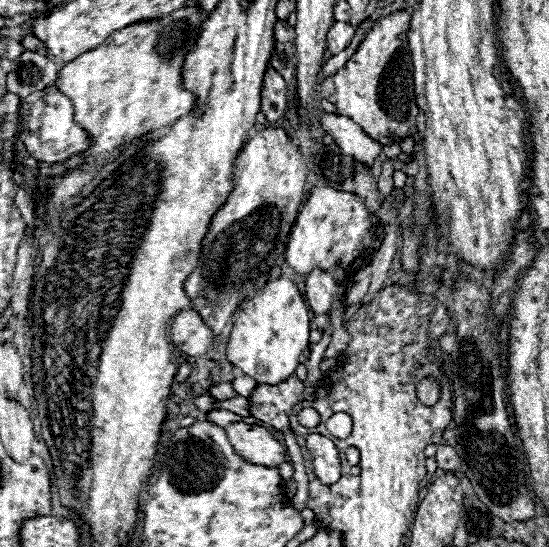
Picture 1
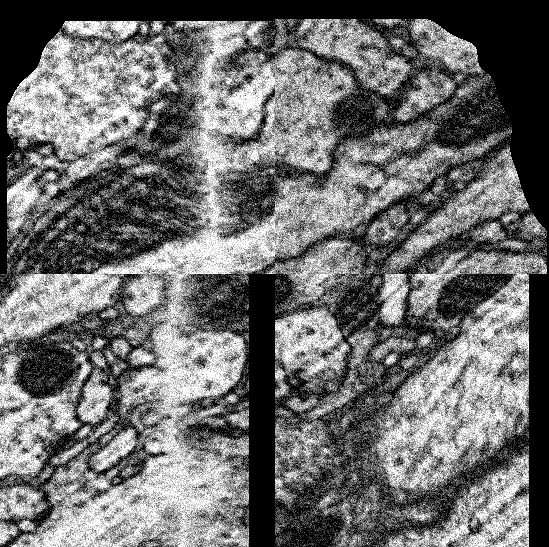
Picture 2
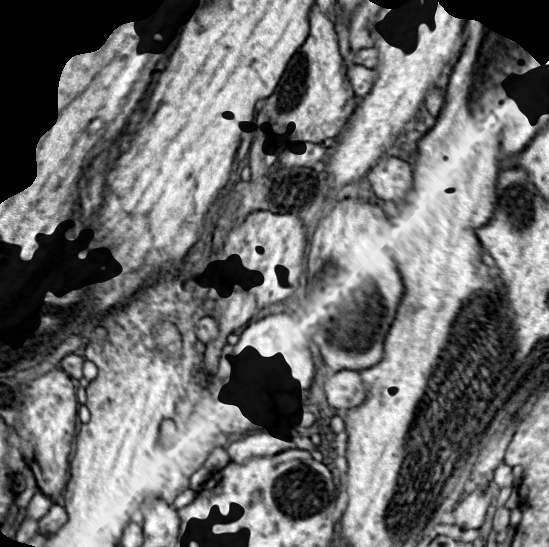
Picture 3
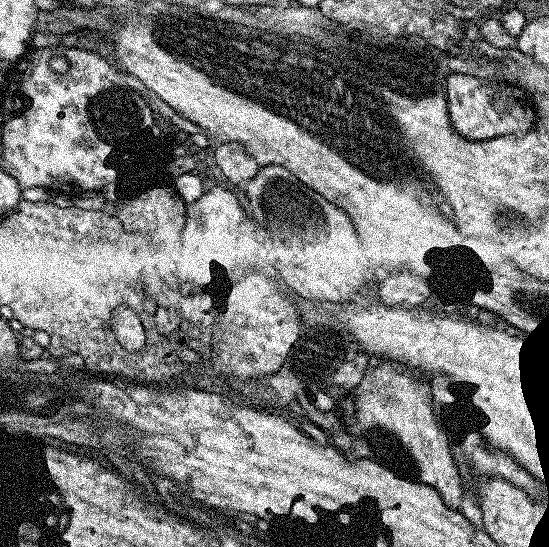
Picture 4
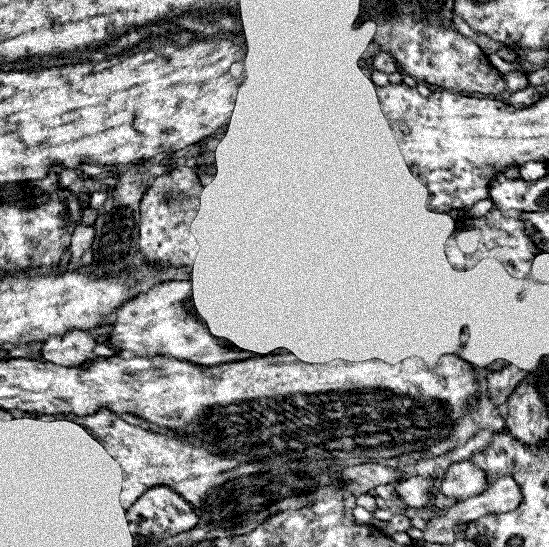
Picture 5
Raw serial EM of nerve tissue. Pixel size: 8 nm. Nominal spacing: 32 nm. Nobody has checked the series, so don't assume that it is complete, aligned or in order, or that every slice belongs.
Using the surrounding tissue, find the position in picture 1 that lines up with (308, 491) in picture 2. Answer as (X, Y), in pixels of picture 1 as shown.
(430, 353)

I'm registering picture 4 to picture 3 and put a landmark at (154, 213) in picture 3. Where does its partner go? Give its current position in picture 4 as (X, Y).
(204, 441)

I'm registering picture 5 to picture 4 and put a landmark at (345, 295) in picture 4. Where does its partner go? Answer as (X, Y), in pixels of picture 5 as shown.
(119, 313)

